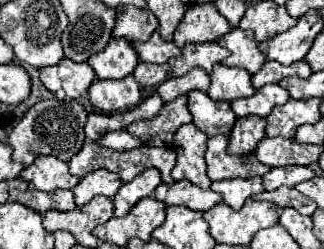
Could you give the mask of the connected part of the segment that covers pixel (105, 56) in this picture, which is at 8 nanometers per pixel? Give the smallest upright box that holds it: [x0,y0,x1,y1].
[88,39,138,81]

